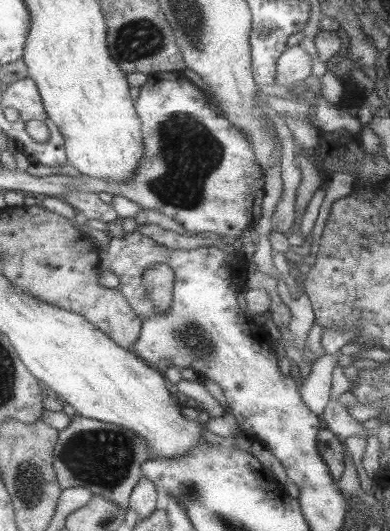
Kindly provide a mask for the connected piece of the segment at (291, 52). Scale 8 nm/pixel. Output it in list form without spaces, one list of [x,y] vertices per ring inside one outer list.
[[[290,44],[276,59],[274,83],[295,88],[309,79],[311,72],[310,56],[299,45]]]

